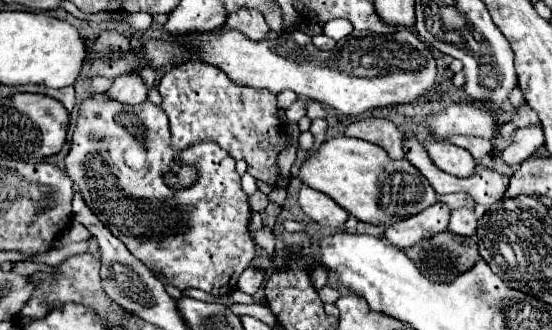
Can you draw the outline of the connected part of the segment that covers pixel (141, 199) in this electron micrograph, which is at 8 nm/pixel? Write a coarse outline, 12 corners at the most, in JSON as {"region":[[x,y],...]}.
{"region":[[81,103],[67,173],[177,289],[221,297],[255,257],[235,159],[175,163],[159,105]]}

